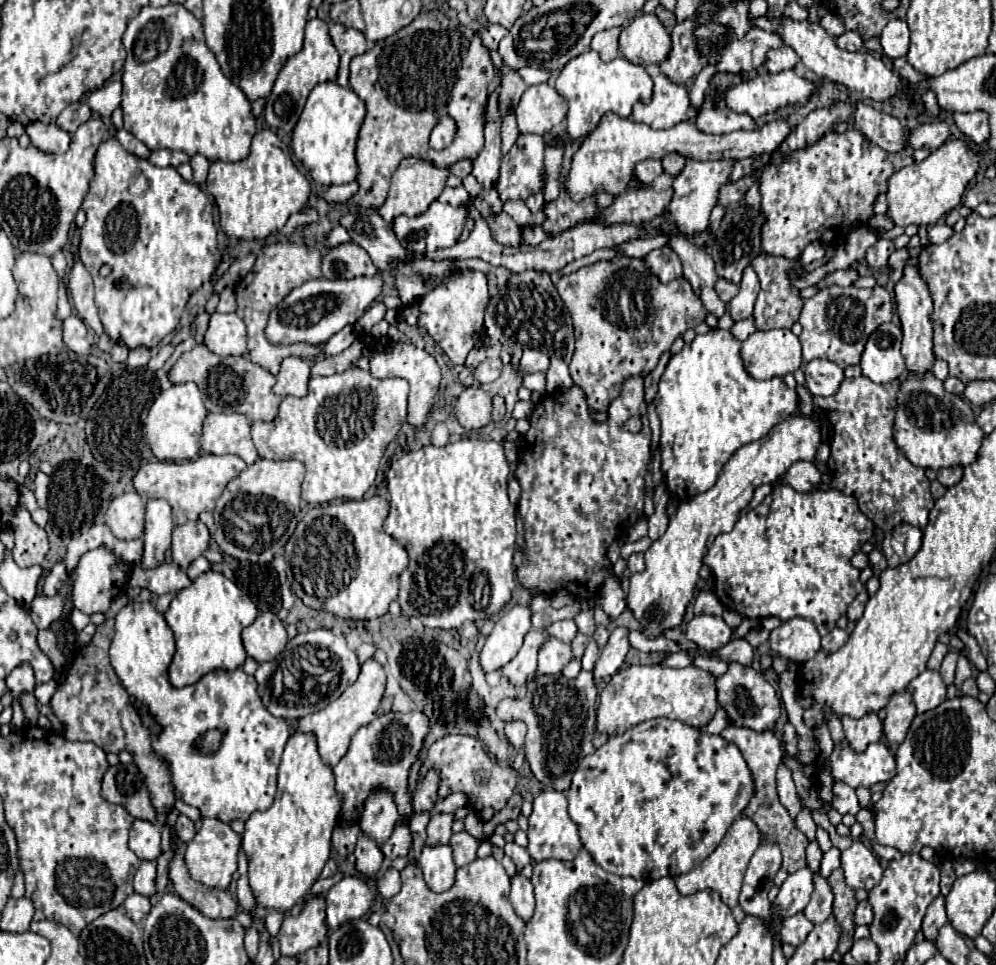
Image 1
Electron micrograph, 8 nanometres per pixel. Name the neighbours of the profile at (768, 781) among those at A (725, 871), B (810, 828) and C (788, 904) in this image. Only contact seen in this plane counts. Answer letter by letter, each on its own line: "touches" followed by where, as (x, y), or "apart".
A: touches (754, 823)
B: touches (800, 831)
C: touches (798, 869)

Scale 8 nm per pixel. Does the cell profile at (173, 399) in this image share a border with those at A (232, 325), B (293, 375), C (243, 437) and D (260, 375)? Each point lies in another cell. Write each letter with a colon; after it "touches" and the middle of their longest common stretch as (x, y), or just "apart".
A: apart
B: apart
C: touches (201, 433)
D: touches (199, 391)

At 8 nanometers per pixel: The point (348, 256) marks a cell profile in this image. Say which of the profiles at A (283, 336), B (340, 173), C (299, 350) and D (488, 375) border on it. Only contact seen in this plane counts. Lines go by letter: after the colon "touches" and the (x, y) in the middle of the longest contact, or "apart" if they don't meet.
A: touches (349, 278)
B: apart
C: touches (320, 265)
D: apart

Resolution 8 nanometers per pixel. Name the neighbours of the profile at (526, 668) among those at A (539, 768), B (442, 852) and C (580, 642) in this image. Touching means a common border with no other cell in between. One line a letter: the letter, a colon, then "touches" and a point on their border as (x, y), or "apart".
A: touches (530, 676)
B: apart
C: apart

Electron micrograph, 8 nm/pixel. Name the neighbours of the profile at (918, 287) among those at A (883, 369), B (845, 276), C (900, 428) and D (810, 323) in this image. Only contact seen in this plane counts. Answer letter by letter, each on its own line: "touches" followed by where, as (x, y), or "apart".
A: touches (901, 350)
B: apart
C: touches (919, 372)
D: touches (893, 300)

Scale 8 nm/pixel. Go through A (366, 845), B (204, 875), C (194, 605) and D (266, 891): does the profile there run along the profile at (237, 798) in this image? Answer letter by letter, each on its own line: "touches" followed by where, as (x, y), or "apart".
A: apart
B: touches (217, 818)
C: touches (173, 656)
D: touches (276, 780)

